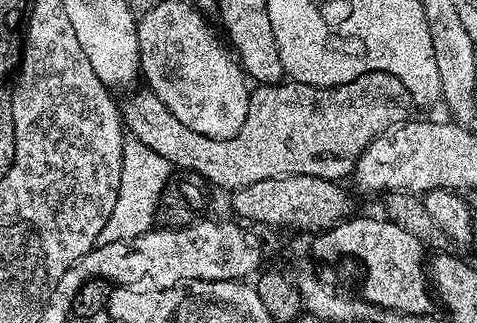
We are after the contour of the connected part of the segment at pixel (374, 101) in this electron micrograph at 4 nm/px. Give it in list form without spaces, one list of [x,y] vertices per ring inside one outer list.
[[[365,72],[357,76],[357,80],[349,80],[340,86],[314,86],[284,80],[274,86],[256,85],[250,91],[249,112],[245,116],[245,124],[241,124],[241,132],[228,138],[210,138],[201,136],[201,132],[193,132],[193,128],[185,128],[165,104],[150,88],[142,88],[121,102],[121,117],[126,133],[132,138],[139,138],[143,144],[153,148],[159,156],[171,163],[172,167],[183,172],[199,174],[208,183],[216,182],[224,186],[227,192],[240,190],[242,186],[253,184],[257,180],[269,180],[281,176],[304,174],[332,180],[343,180],[355,169],[355,162],[365,152],[365,148],[377,136],[386,130],[394,130],[396,126],[408,121],[410,110],[413,110],[411,93],[405,88],[397,76],[389,72]]]

